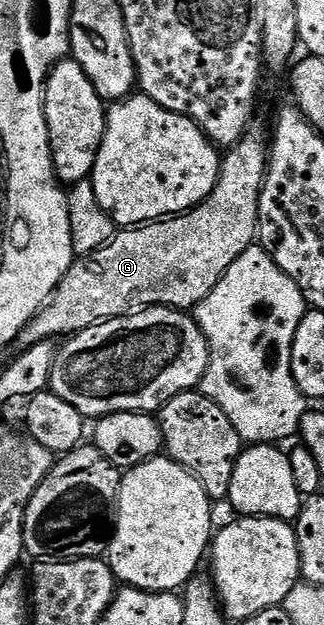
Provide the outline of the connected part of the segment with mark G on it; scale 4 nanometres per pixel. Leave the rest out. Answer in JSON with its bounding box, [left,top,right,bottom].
[19,130,271,349]

